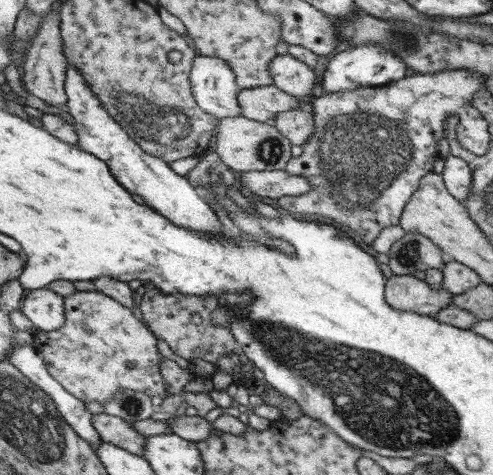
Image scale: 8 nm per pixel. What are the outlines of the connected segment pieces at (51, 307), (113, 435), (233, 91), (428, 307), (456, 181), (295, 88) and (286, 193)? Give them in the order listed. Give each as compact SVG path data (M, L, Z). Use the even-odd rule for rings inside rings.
M47 287L26 292L21 311L37 330L59 331L66 324L64 297Z
M98 413L94 414L93 424L96 425L103 442L116 445L119 449L127 449L132 454L145 456L149 437L137 433L137 430L131 426L131 422L118 416Z
M198 54L192 66L192 86L196 102L217 118L242 115L236 72L226 60Z
M392 275L384 284L384 299L391 308L421 316L432 315L445 305L452 304L452 296L443 288L429 288L424 280L413 275Z
M447 154L439 175L447 192L463 205L471 186L471 171L468 164L463 159Z
M290 52L277 55L271 64L274 86L292 96L311 94L315 84L315 74L304 61L297 60Z
M285 170L242 173L240 184L259 197L276 200L303 195L312 190L312 185L303 176Z

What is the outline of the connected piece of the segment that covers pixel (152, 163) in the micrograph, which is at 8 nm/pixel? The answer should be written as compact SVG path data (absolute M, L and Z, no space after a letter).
M70 66L67 71L66 93L69 102L66 110L74 120L74 127L79 133L80 148L85 152L91 152L95 156L104 160L117 180L123 184L129 192L138 197L147 205L151 205L163 216L167 216L181 228L191 229L197 233L213 235L219 237L223 232L223 224L215 210L205 202L200 189L191 186L185 175L177 174L169 162L161 157L153 156L152 153L145 152L145 149L133 140L132 136L116 121L103 101L93 93L93 88L85 80L80 69Z

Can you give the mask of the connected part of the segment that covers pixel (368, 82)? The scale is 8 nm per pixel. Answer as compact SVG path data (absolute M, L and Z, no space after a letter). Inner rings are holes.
M358 44L337 53L331 59L321 74L321 86L325 93L337 93L355 90L362 87L379 87L389 85L395 80L401 80L408 71L401 61L376 44Z

